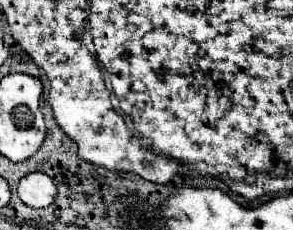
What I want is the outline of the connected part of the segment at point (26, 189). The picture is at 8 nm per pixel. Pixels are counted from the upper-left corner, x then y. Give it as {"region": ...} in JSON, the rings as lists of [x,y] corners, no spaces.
{"region":[[[29,173],[19,181],[19,199],[29,207],[47,207],[57,199],[57,187],[47,173]]]}

